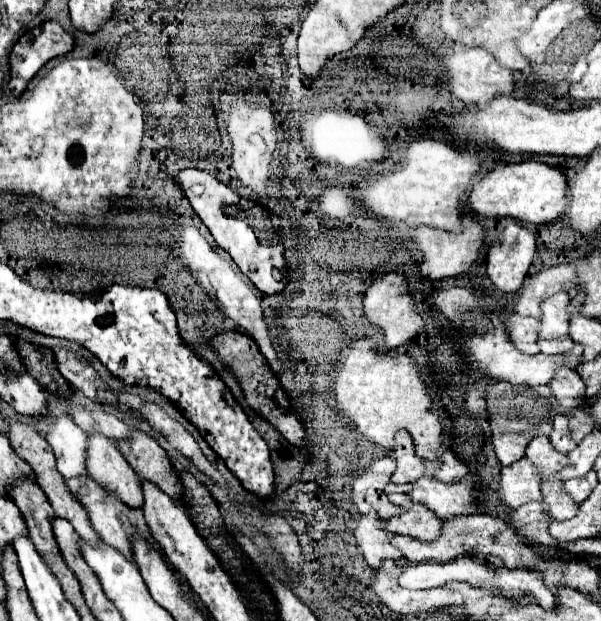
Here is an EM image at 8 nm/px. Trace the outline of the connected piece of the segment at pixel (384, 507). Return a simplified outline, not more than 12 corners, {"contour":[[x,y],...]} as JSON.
{"contour":[[372,494],[364,498],[362,512],[376,510],[380,518],[398,516],[404,508],[394,506],[386,494]]}

